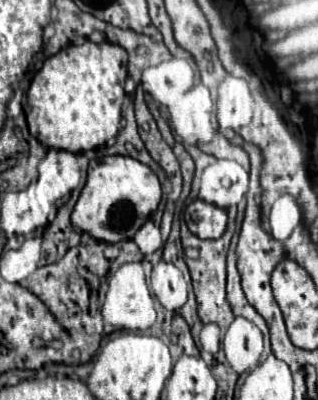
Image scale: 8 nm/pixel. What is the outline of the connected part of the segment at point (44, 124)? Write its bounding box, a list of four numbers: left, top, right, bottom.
[23,43,127,153]

